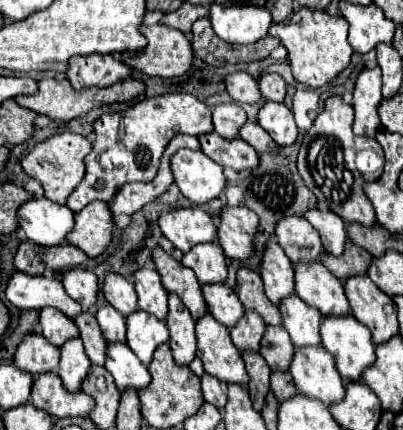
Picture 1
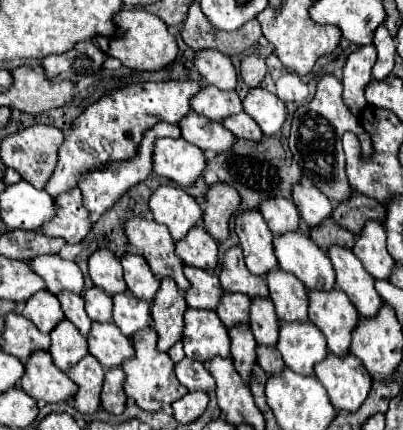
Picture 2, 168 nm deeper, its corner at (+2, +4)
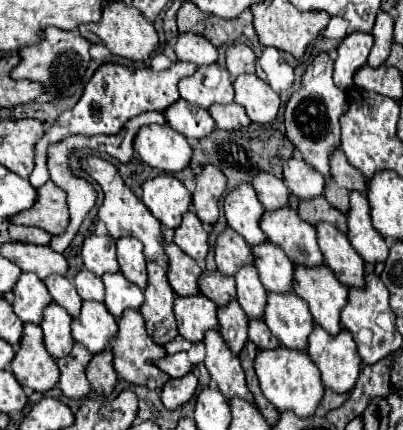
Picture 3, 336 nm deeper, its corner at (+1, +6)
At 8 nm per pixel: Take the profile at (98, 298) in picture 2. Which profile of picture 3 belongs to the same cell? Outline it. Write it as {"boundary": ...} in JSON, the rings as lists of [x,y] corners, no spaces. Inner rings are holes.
{"boundary":[[[89,270],[77,272],[75,278],[73,278],[73,284],[77,288],[77,294],[83,300],[97,300],[97,302],[101,302],[103,284],[101,284],[101,280],[93,272],[89,272]]]}

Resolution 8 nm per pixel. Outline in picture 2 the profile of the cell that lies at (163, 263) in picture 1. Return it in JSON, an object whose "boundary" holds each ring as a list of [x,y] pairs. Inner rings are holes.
{"boundary":[[[132,218],[126,222],[124,230],[130,246],[146,258],[156,278],[172,278],[182,292],[190,288],[190,282],[184,276],[184,264],[174,252],[174,240],[166,226],[144,218]]]}

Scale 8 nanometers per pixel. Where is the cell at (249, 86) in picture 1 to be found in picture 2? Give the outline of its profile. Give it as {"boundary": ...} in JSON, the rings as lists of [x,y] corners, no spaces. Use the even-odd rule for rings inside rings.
{"boundary":[[[214,50],[196,52],[194,66],[198,68],[206,84],[214,84],[220,90],[236,90],[238,72],[228,56],[214,52]]]}

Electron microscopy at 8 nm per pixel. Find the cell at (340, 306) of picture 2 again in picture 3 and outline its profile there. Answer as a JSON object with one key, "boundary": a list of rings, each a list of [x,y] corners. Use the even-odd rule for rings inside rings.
{"boundary":[[[295,264],[293,292],[301,296],[311,310],[313,320],[329,334],[337,334],[341,328],[339,312],[345,306],[347,286],[343,286],[329,266],[303,266]]]}

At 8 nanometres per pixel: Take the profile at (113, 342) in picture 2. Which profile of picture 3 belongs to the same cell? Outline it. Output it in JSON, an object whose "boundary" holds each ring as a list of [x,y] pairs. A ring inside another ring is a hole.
{"boundary":[[[83,300],[79,316],[71,322],[73,340],[81,342],[91,354],[109,346],[109,340],[117,334],[117,322],[109,316],[105,304],[95,300]]]}

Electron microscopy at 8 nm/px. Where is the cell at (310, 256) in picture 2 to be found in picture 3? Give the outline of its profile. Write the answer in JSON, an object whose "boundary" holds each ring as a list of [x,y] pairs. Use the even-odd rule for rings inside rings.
{"boundary":[[[289,206],[273,212],[263,212],[259,226],[265,236],[279,244],[289,260],[293,260],[295,264],[323,264],[323,256],[317,246],[315,226],[301,220],[299,214]]]}

